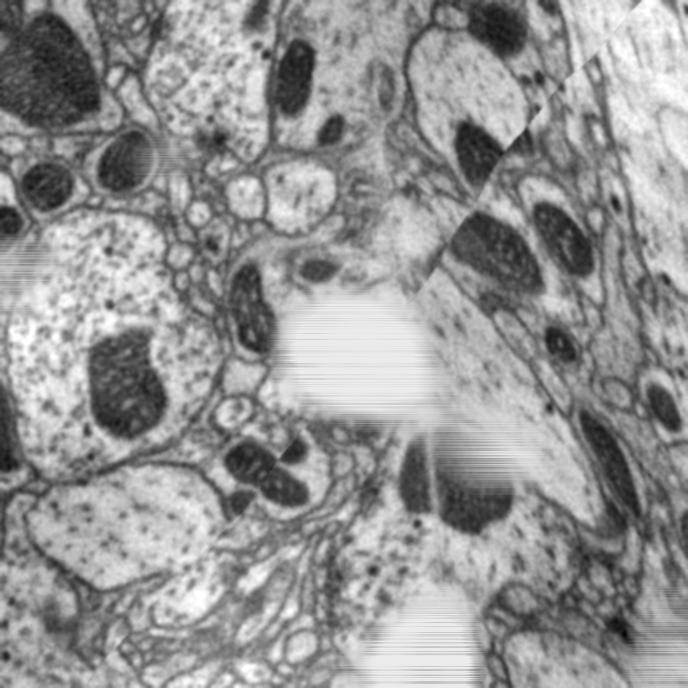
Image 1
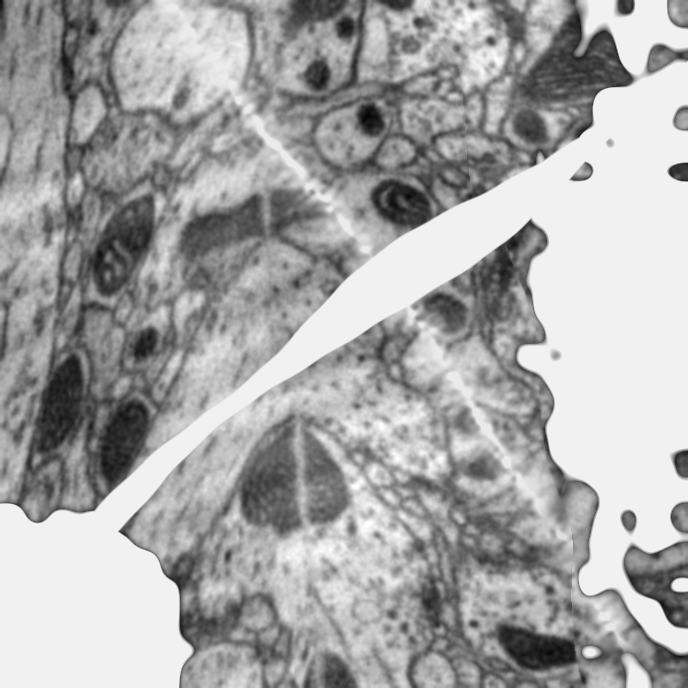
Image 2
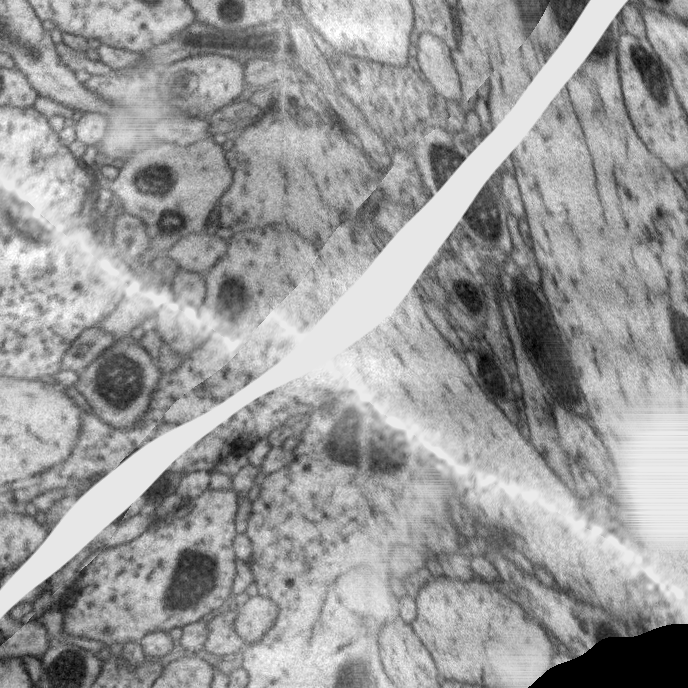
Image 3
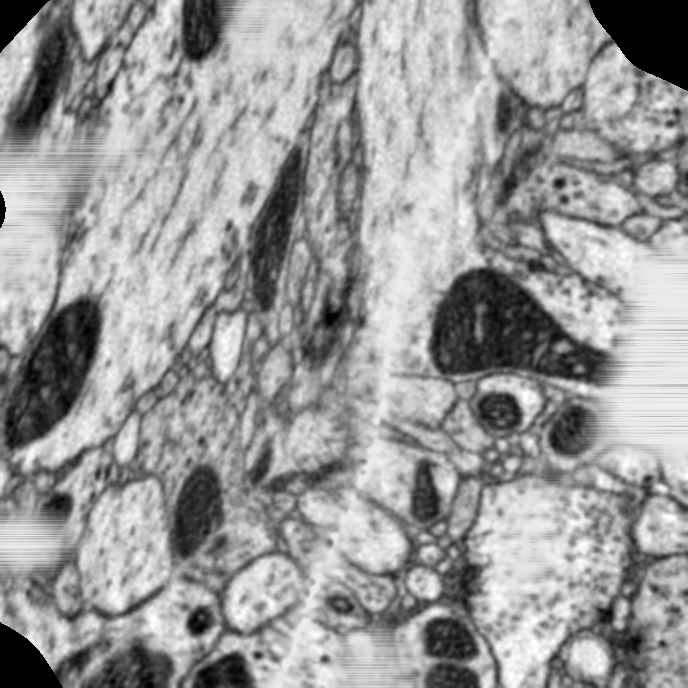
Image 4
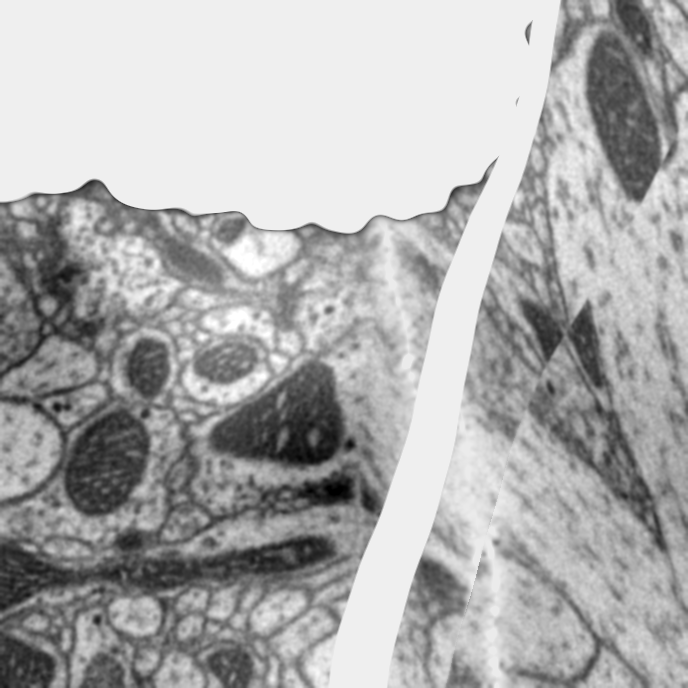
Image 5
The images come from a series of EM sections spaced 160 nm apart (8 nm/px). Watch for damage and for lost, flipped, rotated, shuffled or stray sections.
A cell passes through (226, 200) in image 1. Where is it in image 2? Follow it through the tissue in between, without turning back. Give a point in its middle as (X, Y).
(396, 151)

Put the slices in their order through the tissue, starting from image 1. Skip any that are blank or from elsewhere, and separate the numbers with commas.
1, 2, 3, 4, 5

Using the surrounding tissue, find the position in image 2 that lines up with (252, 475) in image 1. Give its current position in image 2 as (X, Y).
(466, 443)

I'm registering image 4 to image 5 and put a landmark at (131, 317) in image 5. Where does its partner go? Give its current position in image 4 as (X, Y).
(549, 512)

